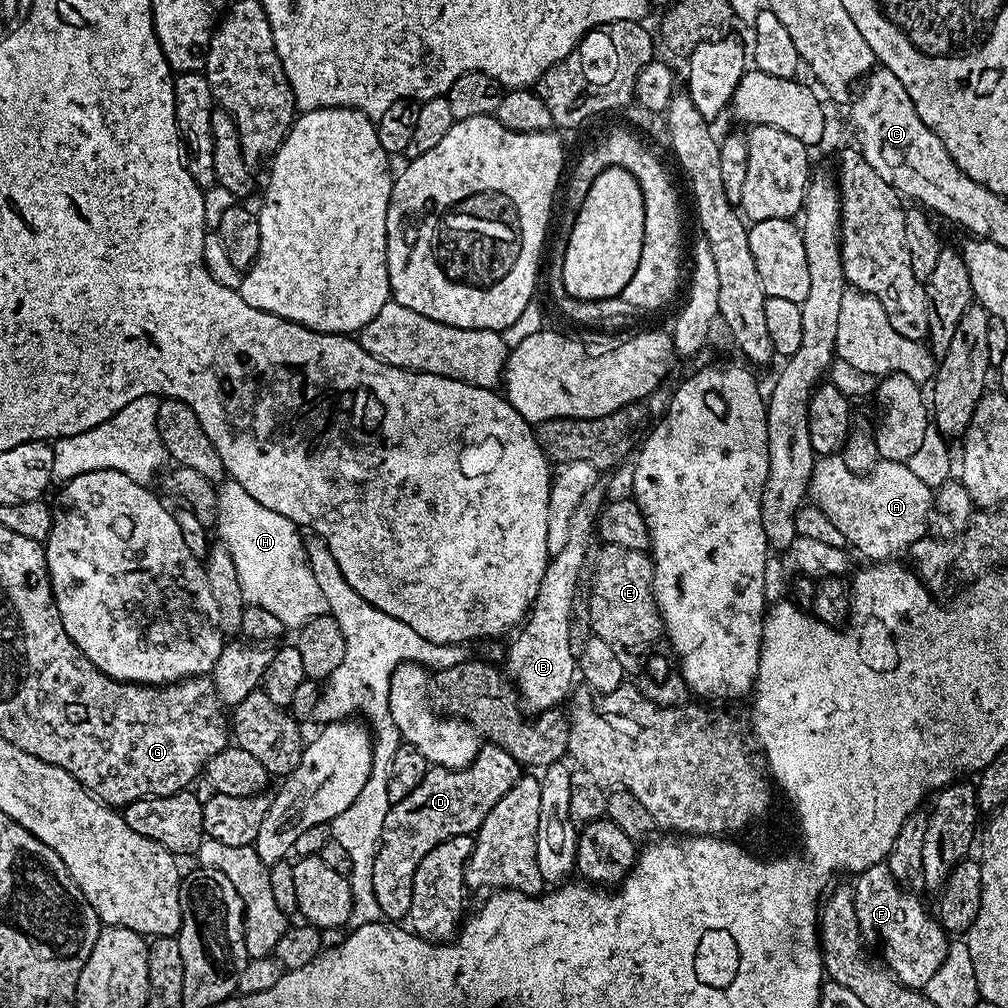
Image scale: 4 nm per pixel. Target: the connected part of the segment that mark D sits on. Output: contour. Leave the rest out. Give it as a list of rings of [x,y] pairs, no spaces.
[[[485,743],[478,750],[476,760],[470,762],[465,768],[441,768],[439,766],[429,767],[428,773],[402,798],[402,802],[391,805],[386,814],[386,822],[382,826],[380,835],[380,846],[376,850],[374,858],[374,894],[378,897],[380,915],[385,921],[400,922],[407,917],[410,910],[410,894],[414,882],[414,870],[418,870],[418,862],[434,850],[446,838],[451,836],[472,836],[482,826],[486,814],[494,810],[494,802],[514,786],[514,782],[522,774],[522,765],[512,757],[506,750],[502,750],[497,744]]]

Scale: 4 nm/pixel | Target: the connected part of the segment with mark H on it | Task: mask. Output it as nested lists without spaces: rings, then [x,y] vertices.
[[[229,479],[224,486],[218,492],[218,500],[224,503],[224,521],[220,524],[220,532],[233,554],[247,603],[270,610],[288,630],[299,630],[314,618],[325,615],[329,611],[330,601],[320,585],[320,579],[316,577],[315,569],[309,563],[306,540],[301,529],[290,518],[258,502],[237,480]]]

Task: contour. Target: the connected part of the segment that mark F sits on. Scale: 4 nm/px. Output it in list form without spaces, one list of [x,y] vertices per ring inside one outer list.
[[[884,862],[863,868],[861,872],[855,873],[853,880],[856,881],[850,885],[850,891],[861,941],[868,946],[873,944],[880,951],[879,959],[901,984],[917,990],[925,989],[930,978],[934,976],[934,970],[938,970],[938,966],[944,961],[950,943],[939,919],[929,909],[929,913],[924,909],[923,902],[914,893],[903,888],[904,884],[892,876]]]

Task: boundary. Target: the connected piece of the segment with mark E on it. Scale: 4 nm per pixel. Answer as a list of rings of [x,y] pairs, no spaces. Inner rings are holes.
[[[604,544],[601,549],[596,573],[592,576],[592,593],[586,597],[592,635],[602,638],[602,642],[614,649],[625,673],[636,674],[645,667],[645,654],[653,651],[652,643],[659,636],[661,639],[664,632],[656,601],[656,565],[648,552],[626,550],[613,544]]]

